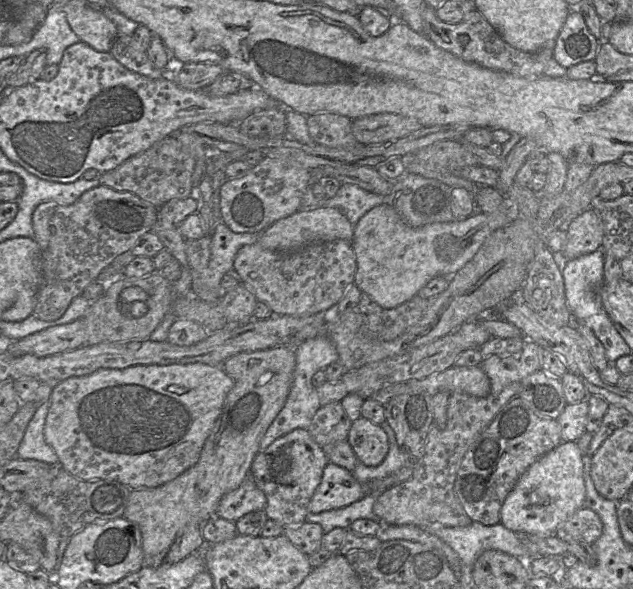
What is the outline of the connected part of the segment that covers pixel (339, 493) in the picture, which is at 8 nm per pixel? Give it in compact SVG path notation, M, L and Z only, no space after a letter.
M328 462L323 470L321 482L310 500L309 512L317 514L348 506L371 491L381 492L407 480L411 477L412 471L413 468L402 467L382 480L363 484L352 472Z

